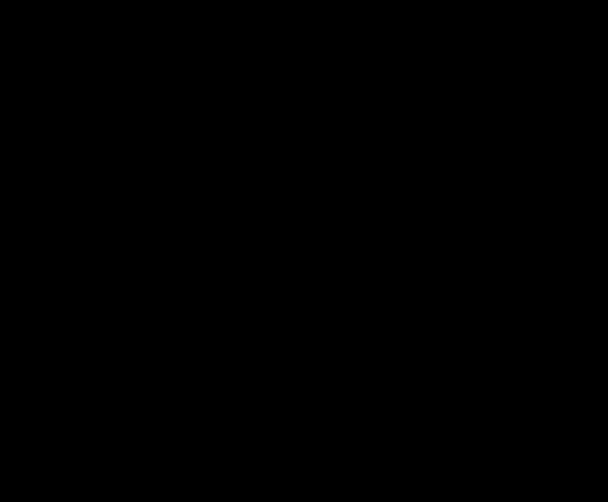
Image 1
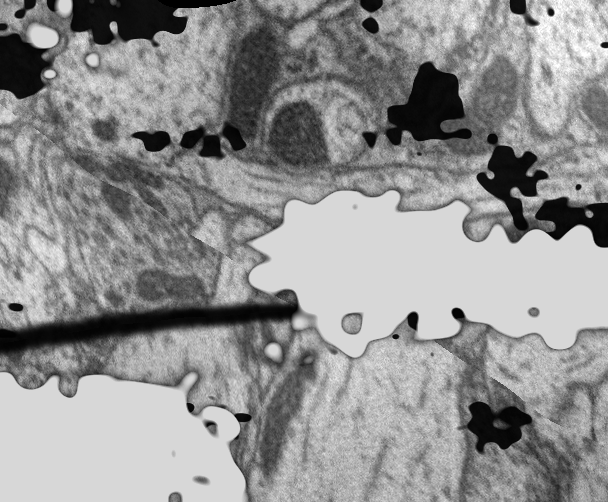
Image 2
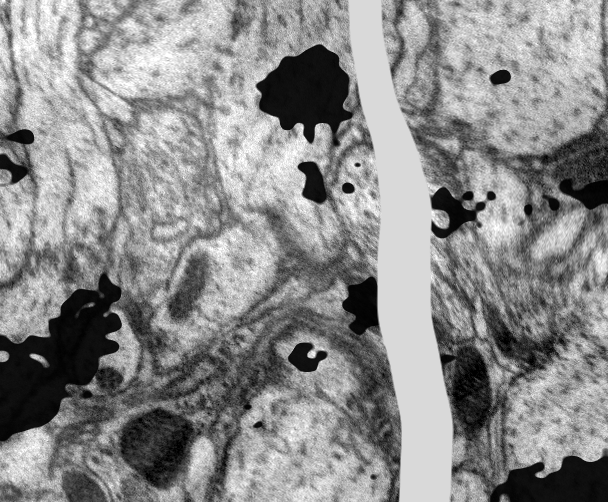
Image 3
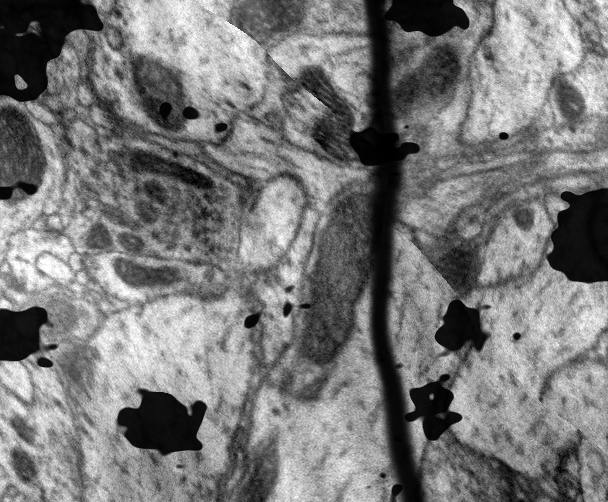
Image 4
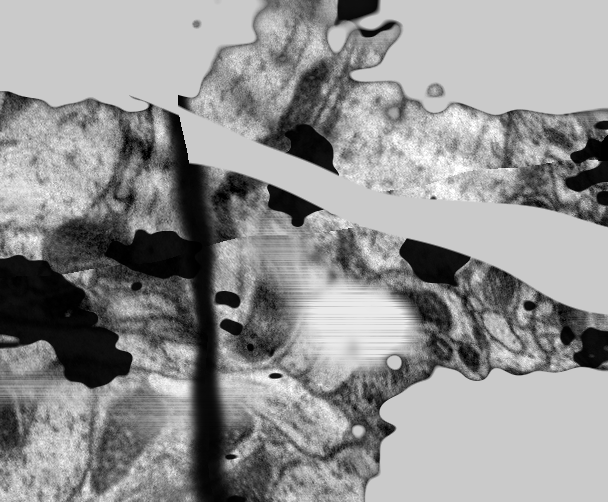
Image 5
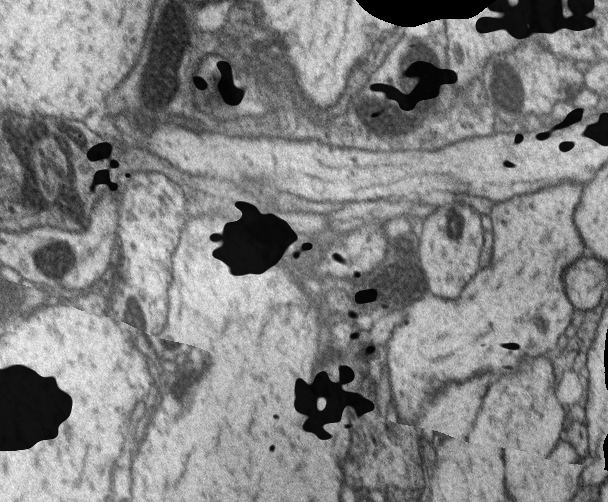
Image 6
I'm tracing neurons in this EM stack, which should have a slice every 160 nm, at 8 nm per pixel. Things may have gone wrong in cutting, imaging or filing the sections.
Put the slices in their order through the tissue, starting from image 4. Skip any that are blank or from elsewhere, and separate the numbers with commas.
4, 5, 2, 6, 3

